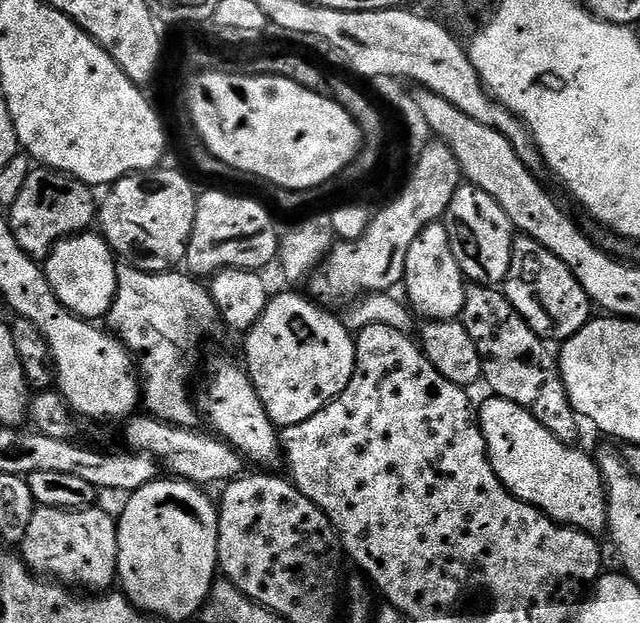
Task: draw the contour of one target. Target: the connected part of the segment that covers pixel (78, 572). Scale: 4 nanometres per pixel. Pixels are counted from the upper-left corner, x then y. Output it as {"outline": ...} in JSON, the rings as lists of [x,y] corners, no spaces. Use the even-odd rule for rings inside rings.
{"outline":[[[101,505],[84,507],[81,511],[38,506],[31,517],[31,525],[27,525],[19,551],[25,566],[34,573],[44,573],[73,589],[86,587],[89,593],[105,593],[117,579],[117,519],[109,516]]]}

